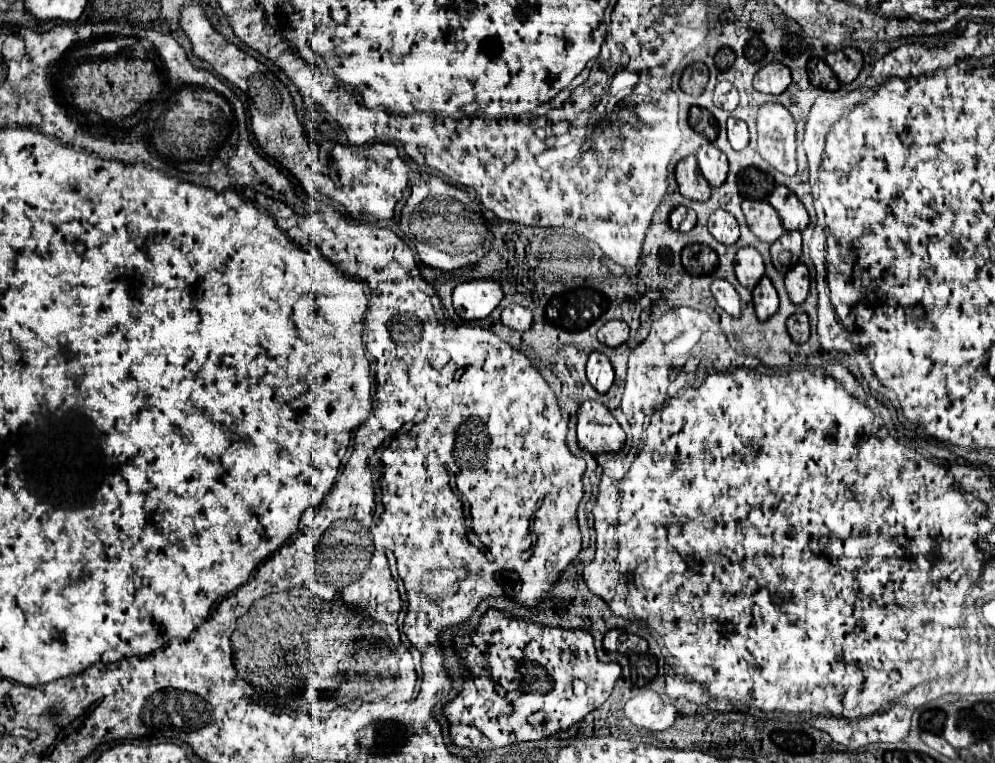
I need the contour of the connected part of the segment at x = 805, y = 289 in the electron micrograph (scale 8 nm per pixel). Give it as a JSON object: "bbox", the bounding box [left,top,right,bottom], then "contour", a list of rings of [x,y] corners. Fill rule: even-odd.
{"bbox":[785,263,809,305],"contour":[[[797,263],[787,275],[785,275],[785,287],[789,293],[789,299],[795,305],[801,305],[805,301],[805,297],[809,295],[809,269],[805,267],[805,263]]]}

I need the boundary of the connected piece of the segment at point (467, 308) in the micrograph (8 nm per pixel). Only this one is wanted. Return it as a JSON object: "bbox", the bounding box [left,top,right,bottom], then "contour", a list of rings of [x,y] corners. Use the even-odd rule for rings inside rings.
{"bbox":[453,279,501,321],"contour":[[[491,279],[459,283],[453,291],[453,307],[465,321],[479,321],[489,317],[501,299],[501,285]]]}

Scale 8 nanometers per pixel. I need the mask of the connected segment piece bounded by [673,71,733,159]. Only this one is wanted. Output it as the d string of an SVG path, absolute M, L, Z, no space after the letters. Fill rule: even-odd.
M679 71L673 75L673 91L679 97L679 127L685 131L685 137L687 137L687 125L689 125L695 133L705 137L711 145L721 149L729 159L729 155L733 151L727 141L727 131L725 131L725 121L727 121L729 113L715 107L713 101L709 103L709 109L701 109L697 105L699 97L683 93L677 85L677 79L679 79ZM713 113L715 115L719 113L719 117L713 117Z

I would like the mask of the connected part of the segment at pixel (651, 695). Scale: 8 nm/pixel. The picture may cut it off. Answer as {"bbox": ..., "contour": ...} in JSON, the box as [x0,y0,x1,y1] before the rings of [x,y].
{"bbox":[625,689,677,731],"contour":[[[645,689],[637,697],[627,701],[625,715],[633,725],[647,731],[665,731],[675,723],[677,711],[673,705],[663,703],[663,699],[655,691]]]}

